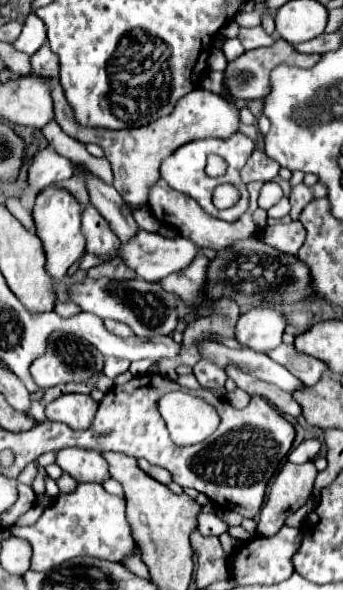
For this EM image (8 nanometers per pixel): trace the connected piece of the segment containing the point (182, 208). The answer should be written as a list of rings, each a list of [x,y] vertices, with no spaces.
[[[160,179],[152,191],[150,191],[150,199],[148,199],[148,205],[150,205],[150,211],[162,221],[162,223],[168,223],[170,217],[174,217],[174,223],[176,223],[176,229],[180,231],[182,237],[188,237],[192,239],[196,245],[200,247],[210,247],[210,249],[224,249],[228,245],[232,245],[236,239],[246,239],[246,237],[254,237],[258,233],[254,221],[252,221],[252,213],[256,211],[258,207],[258,195],[260,195],[260,189],[262,189],[262,183],[260,181],[254,181],[248,185],[250,189],[250,205],[248,205],[248,211],[234,223],[228,223],[228,221],[220,221],[220,219],[212,219],[192,197],[180,193],[180,191],[172,191],[164,179]]]

